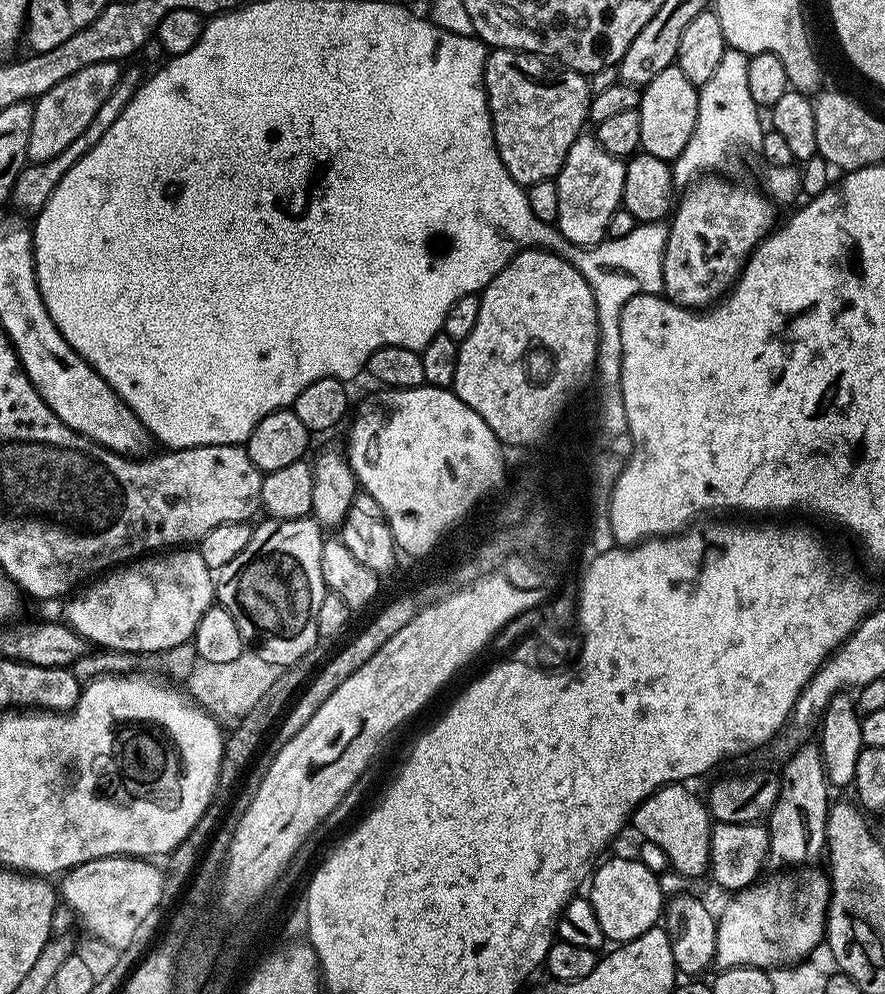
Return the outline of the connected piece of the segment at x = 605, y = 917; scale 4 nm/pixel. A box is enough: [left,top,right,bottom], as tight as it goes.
[586,858,666,941]

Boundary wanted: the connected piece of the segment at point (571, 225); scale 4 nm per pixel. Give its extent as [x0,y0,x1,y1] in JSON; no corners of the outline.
[554,134,625,246]

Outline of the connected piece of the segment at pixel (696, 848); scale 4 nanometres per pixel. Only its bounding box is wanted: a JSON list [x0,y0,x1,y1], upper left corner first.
[630,782,712,876]

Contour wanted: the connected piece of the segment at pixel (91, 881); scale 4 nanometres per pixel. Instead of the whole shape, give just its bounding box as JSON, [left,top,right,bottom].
[58,856,164,950]

